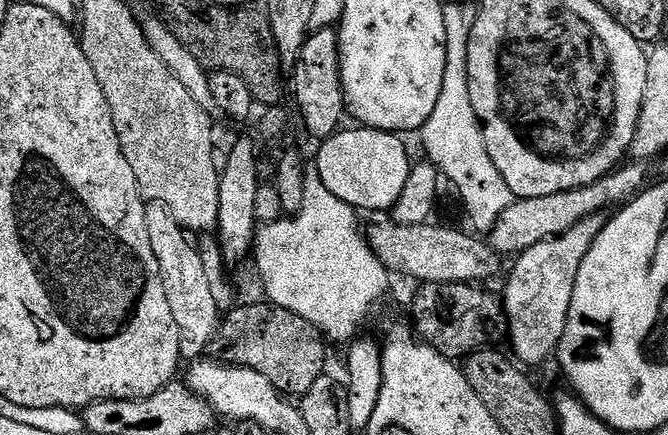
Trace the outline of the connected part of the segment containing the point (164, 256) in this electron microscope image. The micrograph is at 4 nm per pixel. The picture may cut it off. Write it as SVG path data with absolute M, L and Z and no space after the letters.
M148 204L146 214L146 230L150 234L150 246L154 250L154 258L158 258L158 270L162 274L162 286L166 286L166 302L170 302L170 314L174 314L174 326L178 326L178 342L180 354L185 361L195 362L209 351L212 339L216 337L216 329L222 319L222 311L214 304L210 281L206 278L205 269L199 257L197 245L190 239L189 233L161 204Z

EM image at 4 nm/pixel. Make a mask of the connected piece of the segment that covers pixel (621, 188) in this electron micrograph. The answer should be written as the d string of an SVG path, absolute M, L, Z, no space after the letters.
M626 162L615 171L607 172L605 176L598 178L598 182L581 188L546 194L546 198L513 199L512 204L506 206L506 210L502 210L502 218L498 218L492 231L487 233L487 242L501 258L520 256L526 250L530 250L530 246L553 240L555 236L566 234L566 230L578 226L578 222L601 215L605 211L603 208L615 209L621 202L635 197L649 183L648 172L644 168L647 167L643 163Z

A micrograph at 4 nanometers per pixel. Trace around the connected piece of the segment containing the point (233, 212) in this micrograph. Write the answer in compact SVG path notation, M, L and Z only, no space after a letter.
M248 138L238 139L227 151L227 162L221 170L218 194L218 224L216 236L227 265L242 261L254 246L256 215L254 214L255 195L262 183L258 176L256 148Z

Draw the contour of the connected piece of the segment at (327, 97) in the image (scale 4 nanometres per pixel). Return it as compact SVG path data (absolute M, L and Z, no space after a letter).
M335 27L323 28L309 35L290 76L290 96L292 92L293 98L296 99L296 108L300 111L300 120L316 142L323 142L341 131L343 124L340 123L346 120L346 109L344 91L340 85L340 33Z

